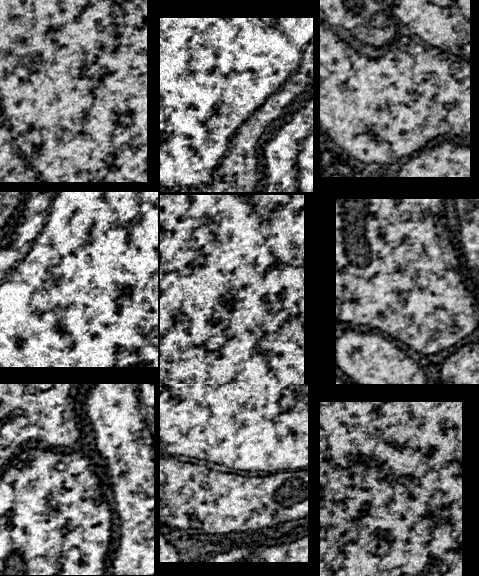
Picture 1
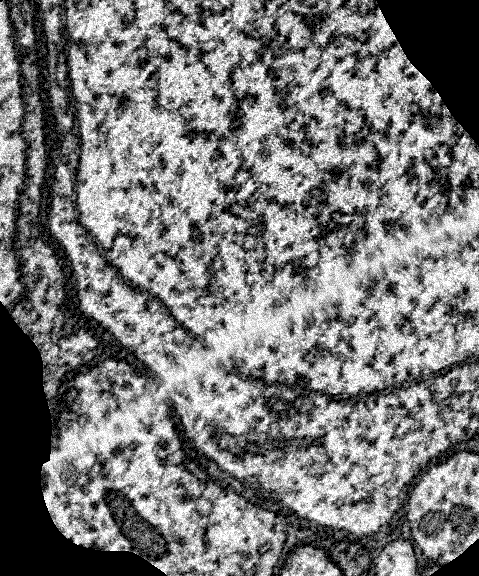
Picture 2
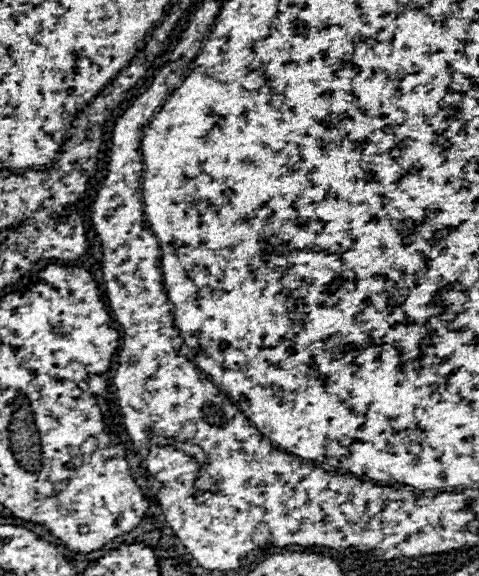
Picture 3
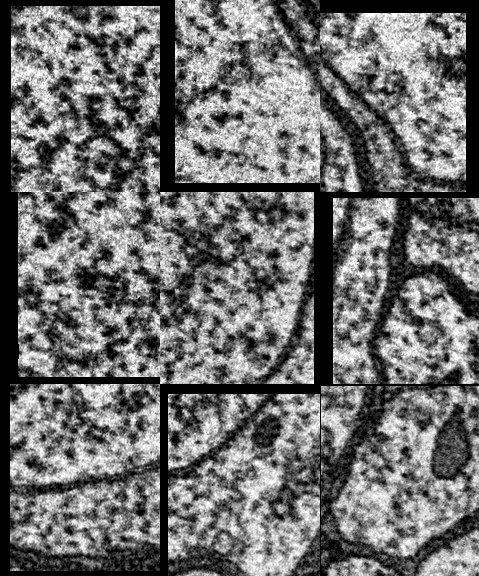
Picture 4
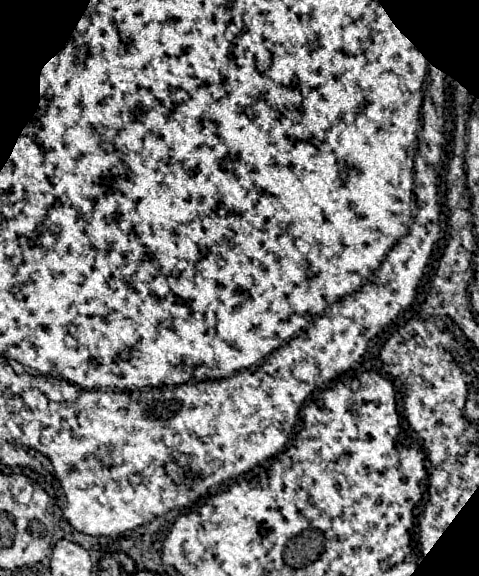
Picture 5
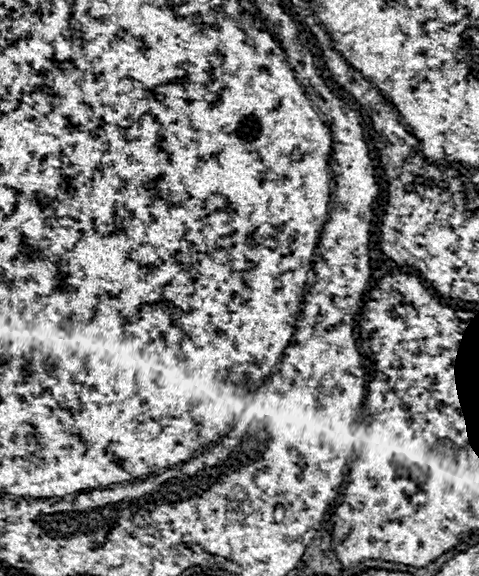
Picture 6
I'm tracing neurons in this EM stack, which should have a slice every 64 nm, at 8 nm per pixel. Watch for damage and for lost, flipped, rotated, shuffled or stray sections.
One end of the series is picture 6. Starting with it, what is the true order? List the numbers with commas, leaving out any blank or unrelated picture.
6, 5, 4, 3, 2, 1

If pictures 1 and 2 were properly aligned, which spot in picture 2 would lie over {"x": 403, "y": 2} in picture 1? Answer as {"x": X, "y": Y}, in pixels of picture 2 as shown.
{"x": 310, "y": 374}

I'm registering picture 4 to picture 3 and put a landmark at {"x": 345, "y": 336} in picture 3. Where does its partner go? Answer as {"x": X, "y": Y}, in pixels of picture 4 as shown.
{"x": 150, "y": 329}

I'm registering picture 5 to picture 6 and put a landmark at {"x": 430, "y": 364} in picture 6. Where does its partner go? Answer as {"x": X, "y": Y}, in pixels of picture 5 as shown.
{"x": 349, "y": 469}

